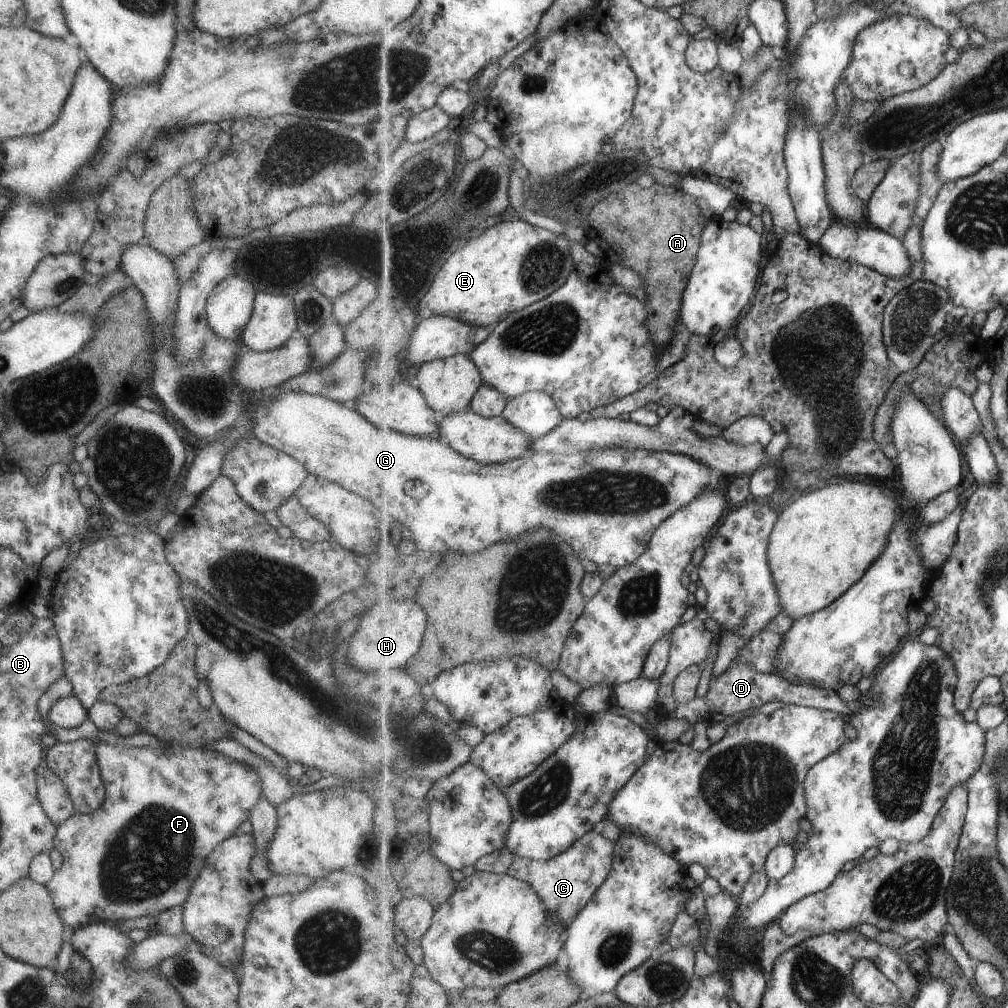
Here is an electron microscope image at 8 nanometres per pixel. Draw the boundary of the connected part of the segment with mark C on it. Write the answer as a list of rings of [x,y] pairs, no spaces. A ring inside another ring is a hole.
[[[587,832],[573,844],[572,848],[553,859],[515,860],[507,874],[531,884],[539,894],[539,898],[547,904],[547,910],[557,912],[557,916],[561,916],[561,920],[565,920],[565,924],[569,926],[612,875],[616,846],[616,842],[605,838],[602,834]]]

